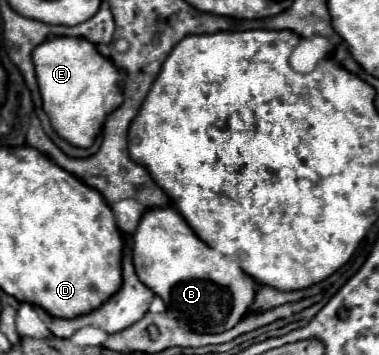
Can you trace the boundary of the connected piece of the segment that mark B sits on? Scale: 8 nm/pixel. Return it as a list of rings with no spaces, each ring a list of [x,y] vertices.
[[[173,207],[145,211],[133,245],[133,263],[139,279],[163,299],[171,317],[197,333],[221,333],[235,327],[255,297],[255,279],[237,263],[213,261],[211,249],[195,237],[193,229]]]

